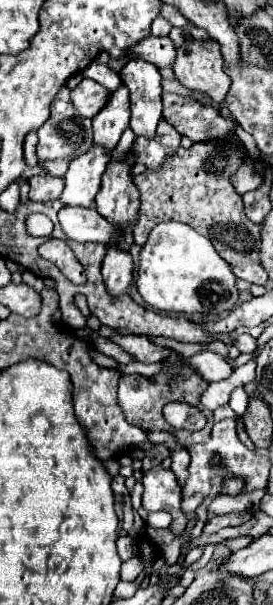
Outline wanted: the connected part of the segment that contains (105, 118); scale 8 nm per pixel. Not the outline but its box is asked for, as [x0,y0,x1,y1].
[92,84,130,150]

